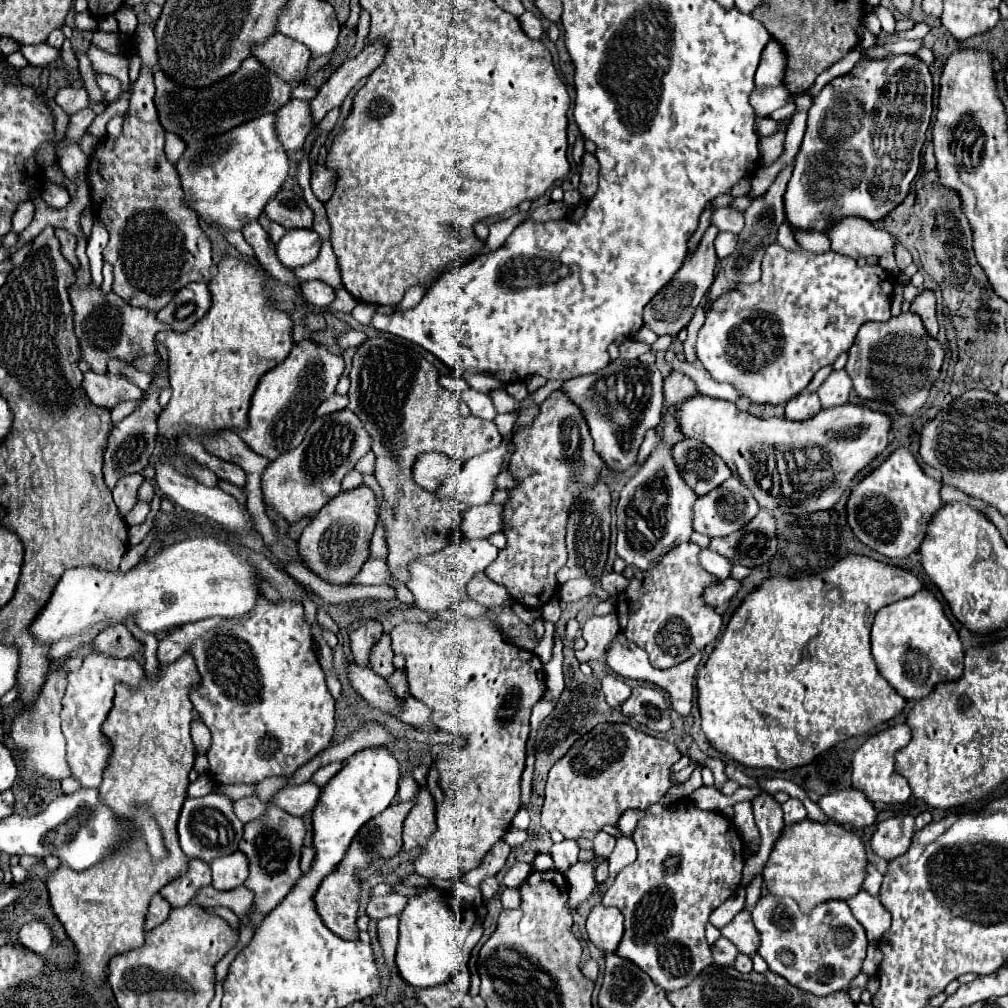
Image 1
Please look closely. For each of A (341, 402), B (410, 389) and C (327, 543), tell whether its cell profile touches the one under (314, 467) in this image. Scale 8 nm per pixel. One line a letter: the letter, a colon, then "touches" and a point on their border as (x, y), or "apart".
A: touches (331, 412)
B: touches (363, 425)
C: touches (326, 503)

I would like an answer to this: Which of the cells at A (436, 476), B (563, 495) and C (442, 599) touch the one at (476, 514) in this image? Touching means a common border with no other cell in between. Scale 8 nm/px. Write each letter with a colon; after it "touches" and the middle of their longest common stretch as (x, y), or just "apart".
A: apart
B: touches (500, 518)
C: touches (475, 537)

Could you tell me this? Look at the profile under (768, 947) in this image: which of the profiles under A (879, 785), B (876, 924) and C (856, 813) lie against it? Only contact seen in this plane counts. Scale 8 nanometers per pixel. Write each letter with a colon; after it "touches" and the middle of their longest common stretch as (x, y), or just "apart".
A: apart
B: touches (857, 921)
C: apart

